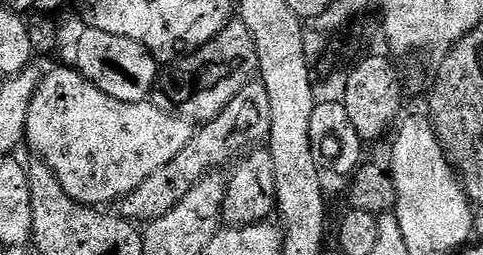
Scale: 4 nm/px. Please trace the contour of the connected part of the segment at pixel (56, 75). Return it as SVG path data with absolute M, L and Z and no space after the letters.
M68 68L68 70L55 70L52 74L48 73L37 88L37 92L33 96L33 104L29 108L25 146L26 149L31 149L36 154L34 157L51 171L64 194L69 195L73 201L80 202L83 206L103 208L106 207L106 202L118 203L126 194L133 192L133 188L145 184L145 180L149 180L149 176L153 176L153 172L161 172L161 168L165 168L165 164L169 164L169 160L173 160L173 156L177 156L177 152L181 152L181 148L185 148L185 144L189 144L192 133L192 127L188 123L164 114L154 105L141 102L118 102L109 96L105 96L92 82L86 82L78 70Z

